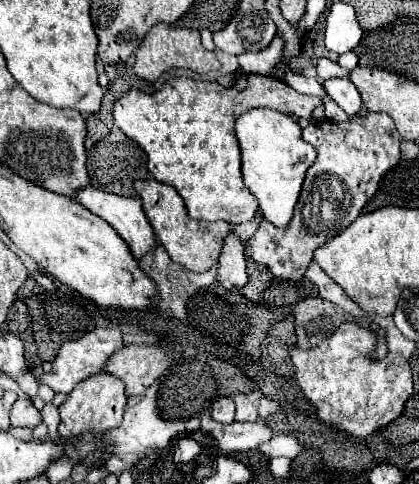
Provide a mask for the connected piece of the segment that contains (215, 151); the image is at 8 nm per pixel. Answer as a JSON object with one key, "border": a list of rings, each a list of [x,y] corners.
{"border":[[[241,74],[231,88],[207,80],[171,78],[155,94],[125,92],[115,102],[113,116],[115,124],[147,152],[149,172],[179,192],[191,218],[241,224],[257,214],[259,204],[243,184],[235,118],[251,108],[273,108],[311,120],[311,112],[321,102],[323,98],[299,94],[273,76]]]}

